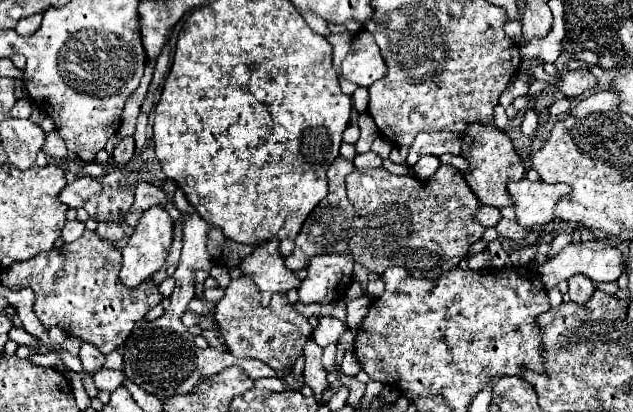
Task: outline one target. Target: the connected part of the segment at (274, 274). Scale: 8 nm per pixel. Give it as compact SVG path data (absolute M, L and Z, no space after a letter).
M267 240L255 246L253 254L249 254L241 264L241 272L257 282L261 290L261 304L267 306L275 292L287 292L291 288L299 288L301 280L285 268L283 256L277 254L277 240Z

